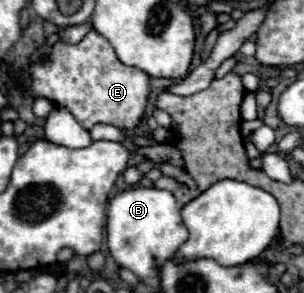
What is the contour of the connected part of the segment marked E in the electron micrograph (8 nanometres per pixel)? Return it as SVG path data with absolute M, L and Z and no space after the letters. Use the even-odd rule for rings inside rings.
M94 29L78 43L66 45L58 41L52 47L52 55L30 67L32 85L28 93L34 97L46 97L54 105L66 107L84 129L92 129L96 123L114 127L134 127L144 115L146 99L150 93L148 75L136 67L120 63L112 45Z

